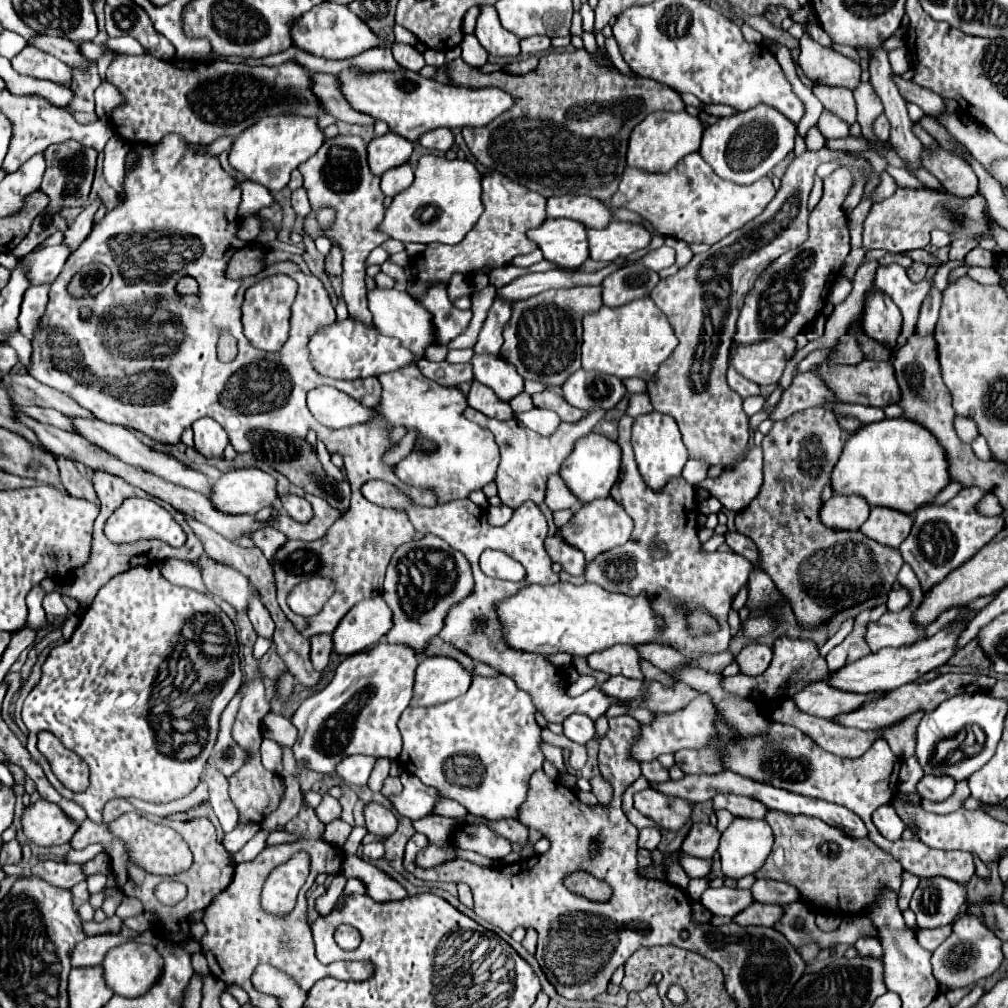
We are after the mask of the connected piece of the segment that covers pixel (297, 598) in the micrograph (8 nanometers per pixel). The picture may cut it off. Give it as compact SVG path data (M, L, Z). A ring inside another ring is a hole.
M314 577L310 581L304 581L296 585L288 593L288 607L296 615L312 617L314 613L320 613L324 603L334 595L334 581L324 577Z

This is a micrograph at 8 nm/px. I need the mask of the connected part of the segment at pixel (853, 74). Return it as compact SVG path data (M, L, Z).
M808 33L800 39L800 57L798 65L804 75L816 85L832 85L832 87L846 87L850 91L858 85L858 63L834 53L828 47L812 41Z

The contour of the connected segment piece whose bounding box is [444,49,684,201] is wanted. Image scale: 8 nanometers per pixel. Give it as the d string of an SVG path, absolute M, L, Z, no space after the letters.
M586 49L574 51L556 51L540 57L536 71L526 75L510 75L510 73L482 73L480 69L470 67L460 57L446 63L446 75L450 85L456 87L498 87L514 97L514 105L498 115L494 123L486 127L464 127L462 137L468 149L474 153L476 161L482 165L500 171L512 181L540 193L542 197L554 195L590 195L594 199L606 201L618 189L618 179L626 167L626 147L632 129L652 111L682 111L684 103L670 87L656 83L652 79L642 77L624 77L616 69L608 69L602 61L602 53L594 61Z

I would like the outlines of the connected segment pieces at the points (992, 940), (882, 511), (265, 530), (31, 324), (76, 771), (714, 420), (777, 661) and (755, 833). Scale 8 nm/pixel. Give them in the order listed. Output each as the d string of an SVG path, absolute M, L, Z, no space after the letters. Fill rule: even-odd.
M964 915L952 923L950 937L932 953L930 963L932 963L934 979L938 981L940 987L946 987L950 991L974 985L976 981L986 979L1000 967L1004 959L1000 947L1002 947L1002 941L994 937L994 933L978 917Z
M872 507L870 517L860 529L870 539L896 549L910 533L912 517L902 511L892 511L888 507Z
M274 507L272 515L266 519L266 523L268 523L270 527L262 527L262 529L258 529L258 531L254 533L254 537L252 537L254 545L264 553L266 559L268 559L270 555L276 555L276 551L286 543L286 537L276 529L278 515L280 515L280 509Z
M46 285L46 287L30 287L26 291L26 295L24 295L18 323L20 323L20 333L24 337L28 337L30 341L34 339L34 333L36 333L36 329L40 325L40 319L42 319L44 311L46 311L48 289L50 289L50 285Z
M40 733L38 737L38 749L46 755L54 775L60 779L60 783L72 791L84 791L88 785L88 765L82 763L82 759L66 749L54 735Z
M826 147L820 151L806 151L804 155L794 157L782 177L776 197L756 219L712 245L706 253L694 255L686 267L676 275L662 279L650 293L652 301L668 317L680 343L674 349L674 355L660 365L656 377L646 383L648 397L656 411L676 419L692 459L704 459L710 465L732 465L746 451L750 437L748 417L742 411L742 397L738 397L726 383L728 349L736 331L736 319L746 293L754 287L760 273L780 255L800 247L808 239L806 201L816 167L824 161L838 161L854 175L854 187L846 201L846 215L850 215L860 203L864 185L870 177L866 159L856 159L852 153L830 151Z
M782 633L774 641L774 647L772 647L772 663L768 665L768 669L762 675L750 677L750 675L738 673L734 677L724 677L722 687L728 693L740 695L740 697L752 697L762 705L770 705L772 699L778 697L778 691L786 689L790 695L790 691L794 691L794 687L802 687L802 683L818 683L818 681L826 679L826 675L830 675L826 661L818 657L818 647L812 641L790 639L786 633Z
M734 819L722 833L718 849L724 877L742 879L746 875L756 875L766 863L772 843L774 835L766 821Z

